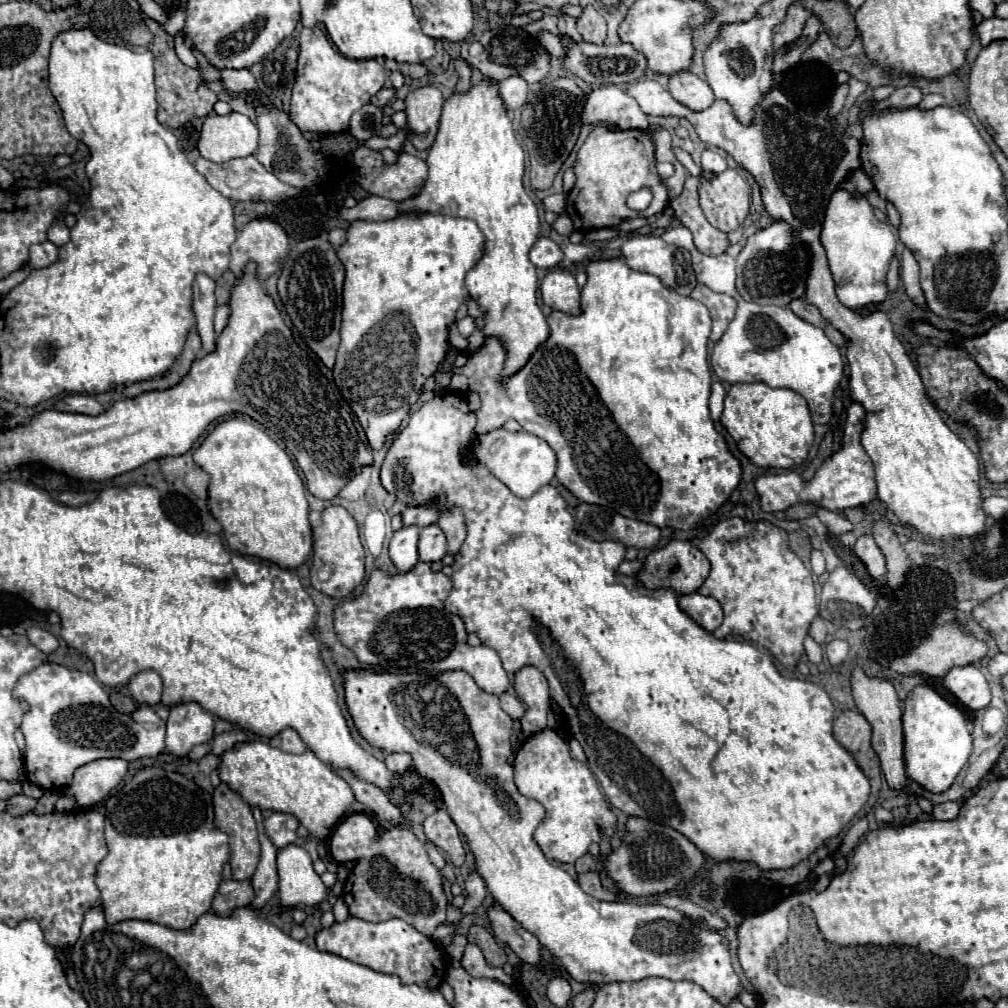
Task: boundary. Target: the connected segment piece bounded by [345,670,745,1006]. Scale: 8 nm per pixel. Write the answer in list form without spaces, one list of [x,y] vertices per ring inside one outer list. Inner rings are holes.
[[[349,670],[345,672],[345,700],[347,700],[347,708],[355,720],[355,726],[357,730],[361,732],[361,736],[371,744],[371,746],[377,746],[385,752],[409,752],[413,756],[413,768],[427,780],[431,780],[441,796],[443,796],[443,802],[445,802],[445,810],[449,812],[449,816],[453,818],[453,822],[457,824],[457,828],[467,836],[467,842],[469,842],[469,848],[473,850],[475,854],[475,868],[477,872],[483,876],[485,884],[487,884],[487,890],[491,892],[491,896],[495,898],[495,902],[507,910],[523,928],[527,928],[531,934],[535,934],[541,942],[543,948],[547,948],[551,952],[553,958],[557,958],[561,962],[561,966],[569,972],[569,976],[577,982],[589,982],[589,984],[611,984],[611,982],[631,982],[631,980],[643,980],[643,978],[651,978],[651,976],[657,976],[657,978],[669,978],[673,982],[677,980],[689,980],[689,982],[695,982],[699,984],[701,988],[705,988],[707,994],[711,994],[715,1000],[719,1000],[723,1006],[729,1006],[733,1000],[739,1000],[739,994],[745,990],[739,976],[735,974],[733,970],[733,964],[731,964],[731,952],[729,952],[729,942],[713,932],[713,930],[707,930],[707,928],[699,928],[697,922],[693,922],[689,916],[685,916],[683,912],[675,910],[675,908],[669,908],[669,906],[661,906],[661,904],[637,904],[637,902],[603,902],[603,900],[597,900],[589,894],[585,894],[579,884],[559,866],[553,866],[541,852],[541,848],[535,844],[533,840],[533,832],[535,828],[539,826],[539,822],[543,820],[545,812],[543,812],[543,806],[531,798],[525,798],[523,794],[519,794],[515,782],[513,782],[513,766],[509,764],[509,756],[511,756],[511,728],[513,728],[513,720],[501,710],[499,706],[499,696],[495,694],[489,694],[489,692],[483,692],[479,690],[479,686],[475,684],[475,680],[467,674],[467,672],[443,672],[443,674],[435,674],[433,678],[431,676],[421,676],[421,674],[391,674],[391,672],[371,672],[371,670]],[[489,780],[495,780],[497,784],[491,786]]]

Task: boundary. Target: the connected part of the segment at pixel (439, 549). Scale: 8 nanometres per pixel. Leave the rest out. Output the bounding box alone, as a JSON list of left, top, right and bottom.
[419,524,447,562]

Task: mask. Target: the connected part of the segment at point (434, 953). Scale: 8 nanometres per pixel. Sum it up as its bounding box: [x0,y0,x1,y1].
[317,918,447,988]

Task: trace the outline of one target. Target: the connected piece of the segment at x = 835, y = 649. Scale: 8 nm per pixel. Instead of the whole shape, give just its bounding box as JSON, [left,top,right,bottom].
[825,640,849,666]

